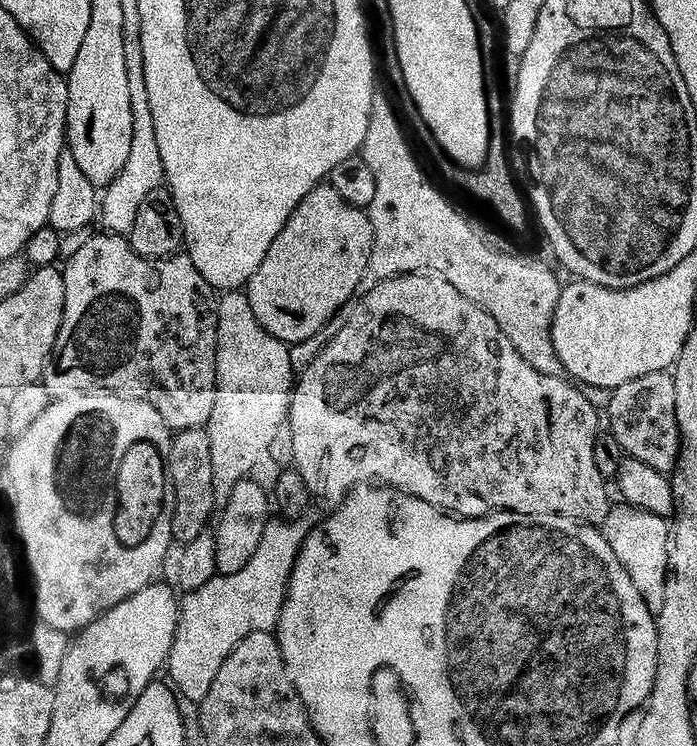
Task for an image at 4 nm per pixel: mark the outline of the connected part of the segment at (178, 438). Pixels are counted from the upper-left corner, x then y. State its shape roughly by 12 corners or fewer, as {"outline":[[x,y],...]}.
{"outline":[[207,431],[177,433],[166,459],[172,538],[194,542],[218,508]]}

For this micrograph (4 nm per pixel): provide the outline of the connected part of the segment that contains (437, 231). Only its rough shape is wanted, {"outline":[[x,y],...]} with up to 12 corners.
{"outline":[[384,94],[362,159],[371,279],[446,278],[559,377],[550,265],[495,248],[424,177]]}

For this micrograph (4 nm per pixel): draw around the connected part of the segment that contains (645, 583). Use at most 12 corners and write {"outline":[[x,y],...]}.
{"outline":[[626,503],[602,531],[646,598],[668,577],[669,521]]}

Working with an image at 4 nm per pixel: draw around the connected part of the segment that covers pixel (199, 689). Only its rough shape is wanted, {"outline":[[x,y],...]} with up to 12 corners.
{"outline":[[269,519],[246,570],[183,597],[166,676],[203,704],[275,633],[309,525]]}

